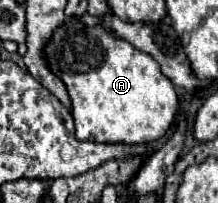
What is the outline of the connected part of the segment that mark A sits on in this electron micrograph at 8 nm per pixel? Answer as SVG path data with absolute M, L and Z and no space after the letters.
M80 17L66 19L48 39L44 47L44 57L50 71L60 77L68 89L72 99L72 115L76 125L76 137L80 141L96 141L96 143L152 143L160 139L172 125L174 115L178 111L178 95L170 79L166 79L158 67L158 63L134 49L128 41L114 37L102 25L86 27Z

